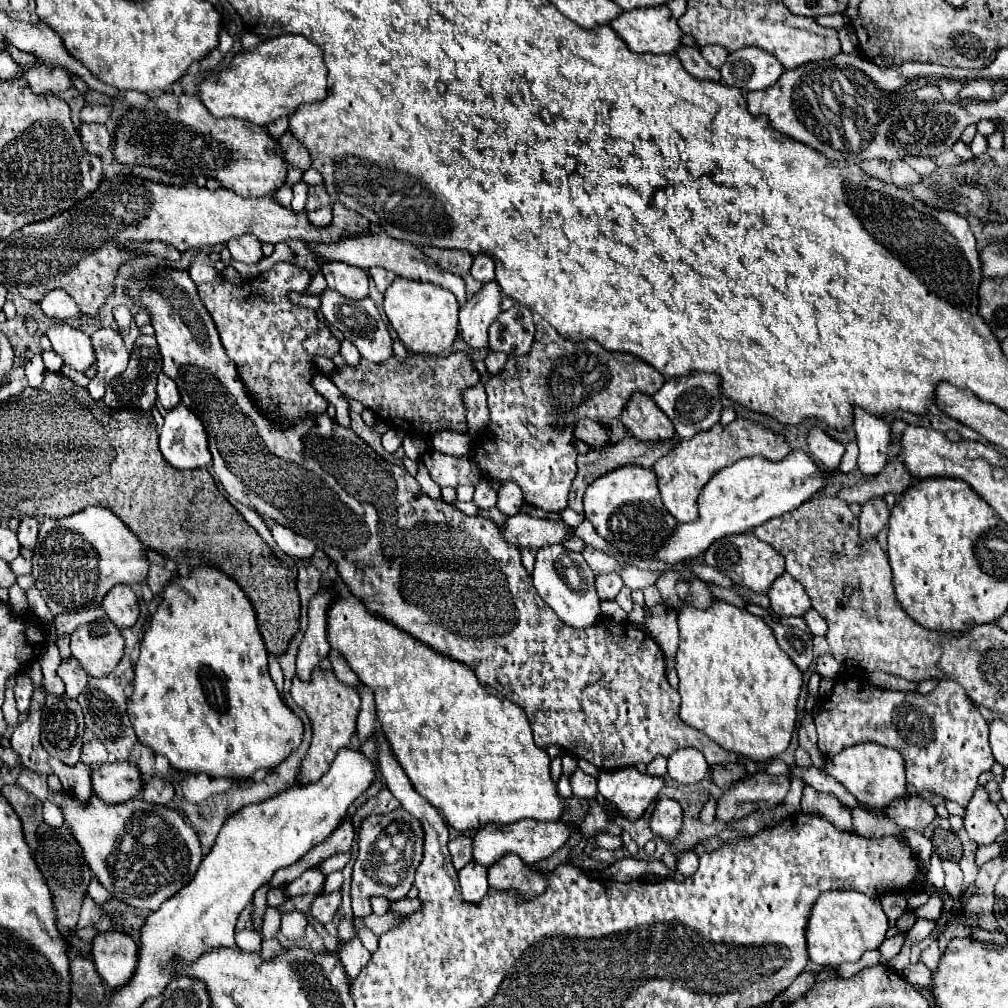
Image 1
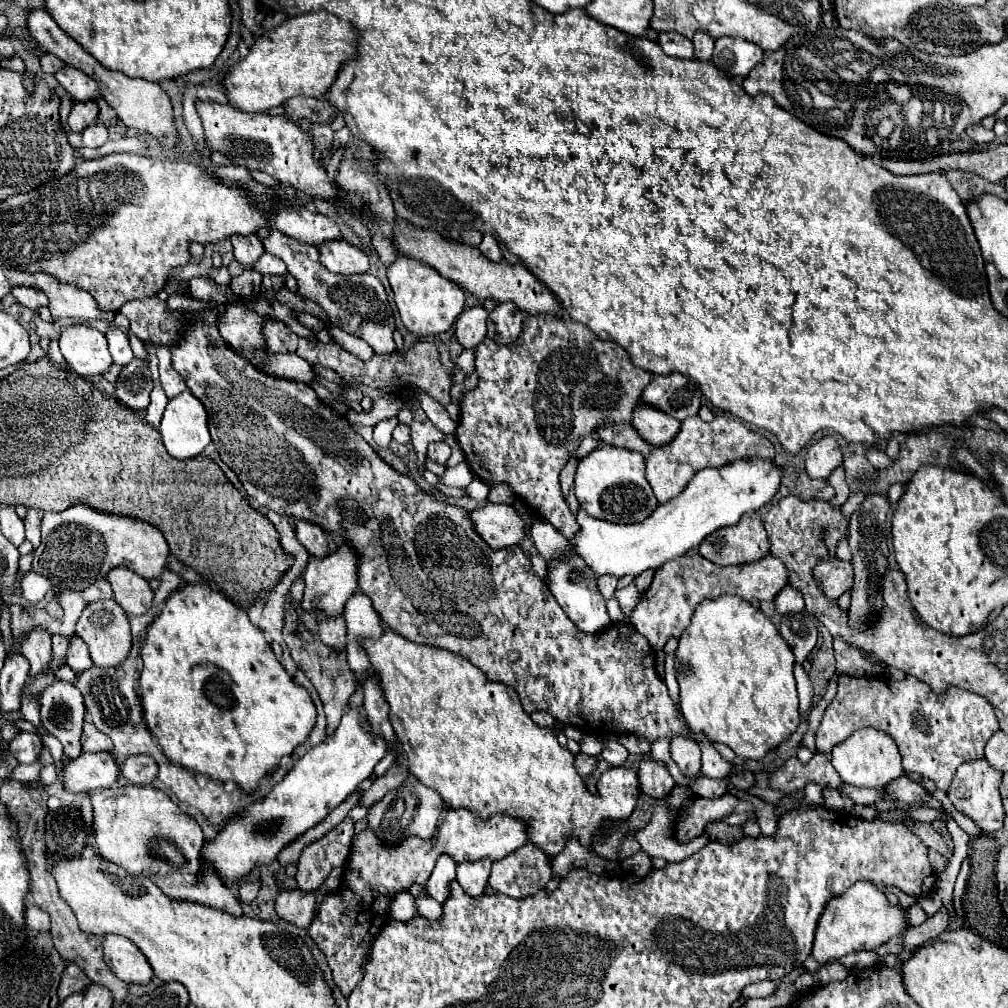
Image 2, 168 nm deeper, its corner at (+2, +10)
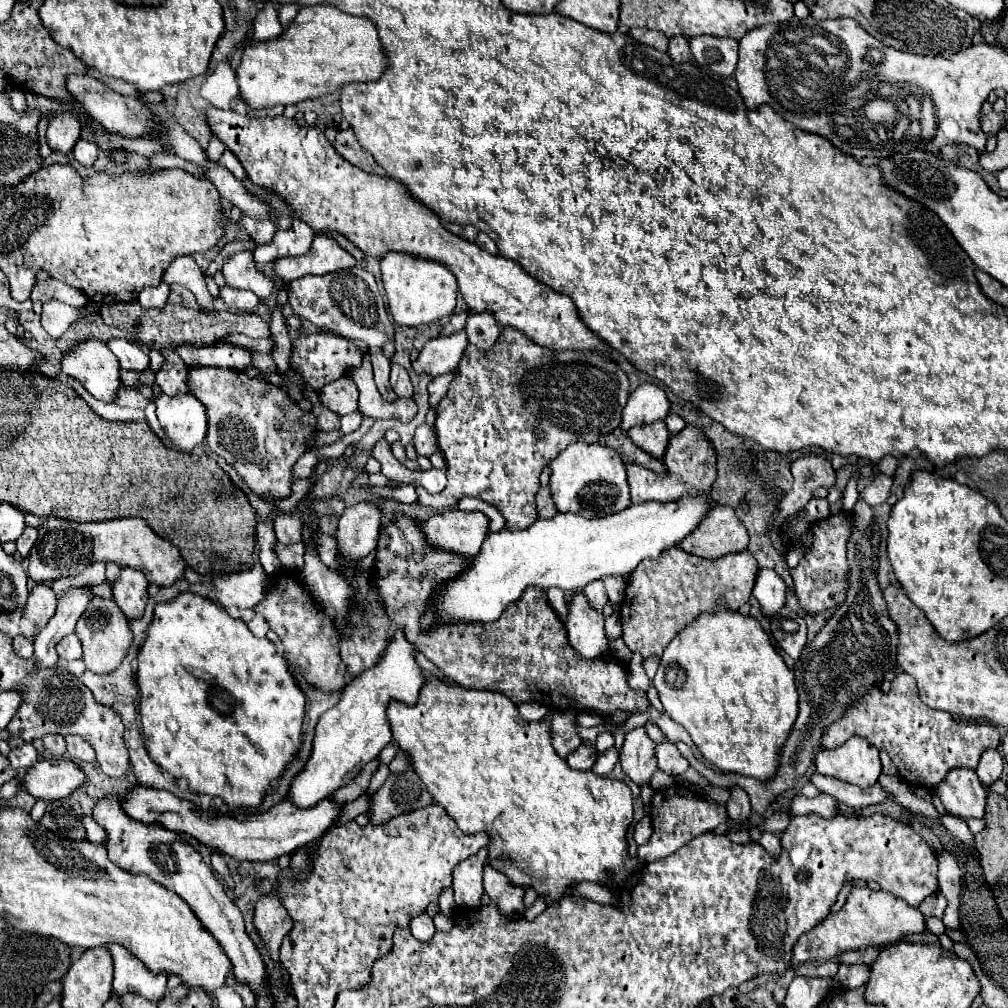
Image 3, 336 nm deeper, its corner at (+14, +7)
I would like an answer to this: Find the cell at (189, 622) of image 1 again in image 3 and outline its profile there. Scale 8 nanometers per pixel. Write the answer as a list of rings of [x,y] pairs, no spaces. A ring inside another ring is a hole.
[[[180,593],[178,597],[174,597],[168,603],[156,603],[154,619],[148,627],[146,641],[144,641],[144,645],[140,647],[140,653],[138,653],[136,683],[138,683],[138,689],[140,689],[140,703],[138,705],[140,705],[142,735],[144,735],[144,743],[146,743],[146,749],[150,753],[150,757],[164,771],[174,775],[176,779],[186,777],[188,785],[194,793],[206,793],[210,797],[222,797],[224,803],[230,809],[258,807],[262,803],[262,797],[264,797],[270,781],[276,779],[284,771],[284,767],[296,757],[296,753],[300,749],[300,735],[302,735],[302,723],[304,723],[304,713],[306,713],[306,699],[304,699],[304,693],[300,691],[298,683],[290,675],[284,657],[276,651],[274,643],[270,643],[268,639],[254,637],[242,619],[230,617],[224,611],[224,607],[220,607],[218,603],[214,603],[206,597],[194,595],[194,593]]]

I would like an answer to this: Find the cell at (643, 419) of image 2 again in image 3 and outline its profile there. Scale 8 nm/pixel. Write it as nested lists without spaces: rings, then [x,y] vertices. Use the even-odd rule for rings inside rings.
[[[656,421],[654,425],[636,425],[628,429],[628,437],[652,457],[662,457],[668,445],[668,429],[664,421]]]

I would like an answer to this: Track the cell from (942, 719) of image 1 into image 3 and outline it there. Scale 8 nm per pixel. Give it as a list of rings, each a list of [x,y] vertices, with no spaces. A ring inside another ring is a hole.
[[[906,673],[896,675],[888,693],[872,687],[862,695],[862,699],[852,701],[846,707],[842,719],[824,729],[820,747],[834,749],[854,735],[860,735],[876,745],[880,751],[886,751],[896,763],[904,781],[928,789],[934,789],[954,767],[974,769],[978,765],[980,753],[988,747],[998,747],[1000,741],[996,727],[988,721],[956,719],[950,711],[936,711],[926,707],[918,699],[914,679]]]

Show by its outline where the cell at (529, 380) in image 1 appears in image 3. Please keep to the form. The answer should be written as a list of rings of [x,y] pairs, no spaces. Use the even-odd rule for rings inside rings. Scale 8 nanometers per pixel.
[[[504,327],[492,351],[466,347],[458,375],[448,393],[436,407],[438,447],[448,463],[448,485],[438,495],[428,495],[419,483],[413,483],[422,505],[434,509],[454,507],[462,497],[478,497],[492,503],[506,519],[506,529],[518,531],[530,527],[538,519],[536,493],[540,489],[542,469],[570,443],[596,443],[600,437],[620,427],[622,409],[630,393],[630,383],[620,365],[598,351],[552,351],[536,345],[514,327]]]

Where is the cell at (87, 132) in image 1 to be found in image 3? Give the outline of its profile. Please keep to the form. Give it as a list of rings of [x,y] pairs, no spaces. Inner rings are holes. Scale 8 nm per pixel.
[[[78,139],[76,145],[74,145],[74,149],[72,149],[72,155],[74,155],[74,159],[80,161],[82,165],[90,167],[90,165],[96,161],[96,157],[98,157],[98,147],[96,147],[94,141]]]

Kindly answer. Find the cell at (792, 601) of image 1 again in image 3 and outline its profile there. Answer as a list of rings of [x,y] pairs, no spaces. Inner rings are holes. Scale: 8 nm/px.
[[[670,547],[658,559],[640,563],[632,573],[620,607],[622,639],[630,651],[640,653],[642,657],[662,655],[666,645],[700,613],[716,611],[720,607],[738,611],[738,607],[748,603],[756,575],[758,561],[748,551],[710,561],[690,555],[680,547]]]

